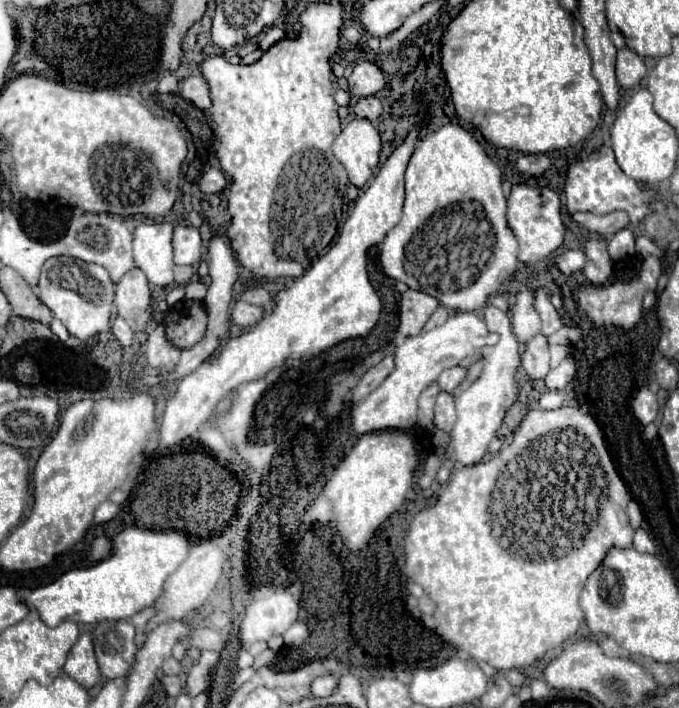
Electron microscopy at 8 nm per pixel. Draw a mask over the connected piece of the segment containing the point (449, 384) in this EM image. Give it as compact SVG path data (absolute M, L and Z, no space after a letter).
M453 366L453 368L447 368L447 370L443 370L441 374L439 374L439 386L441 386L441 390L443 392L453 392L459 384L461 384L461 380L467 376L467 368L463 368L463 366Z

